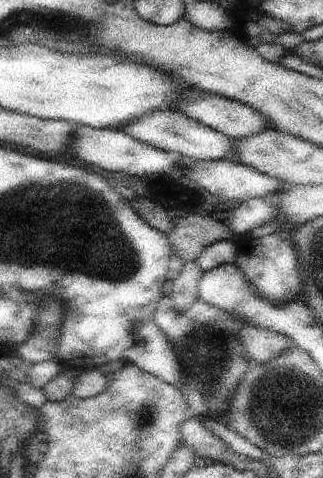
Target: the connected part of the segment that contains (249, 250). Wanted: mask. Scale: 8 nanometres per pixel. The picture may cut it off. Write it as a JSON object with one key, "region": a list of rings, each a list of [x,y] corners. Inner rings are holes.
{"region":[[[284,226],[260,238],[247,236],[236,244],[238,250],[235,264],[246,275],[250,284],[254,285],[257,295],[272,302],[286,302],[299,297],[303,287],[299,273],[299,258],[287,227]]]}

